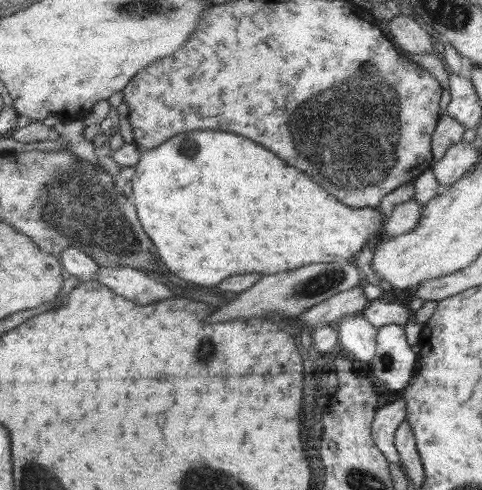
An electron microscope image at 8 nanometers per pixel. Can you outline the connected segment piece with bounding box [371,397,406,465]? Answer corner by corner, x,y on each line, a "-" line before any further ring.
402,397
396,402
390,402
382,408
377,408
371,426
371,435
378,450
394,464
399,464
401,458
394,444
396,429
404,422
406,402

